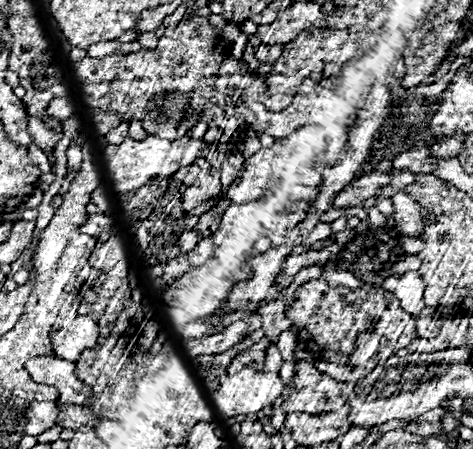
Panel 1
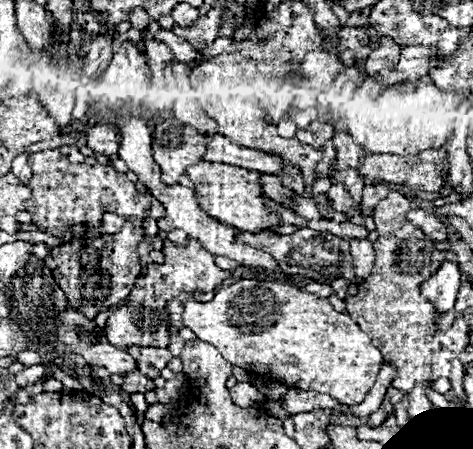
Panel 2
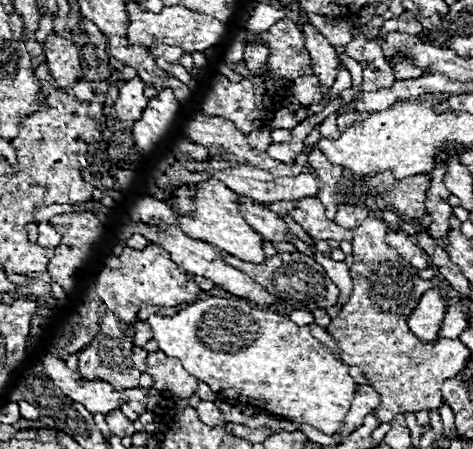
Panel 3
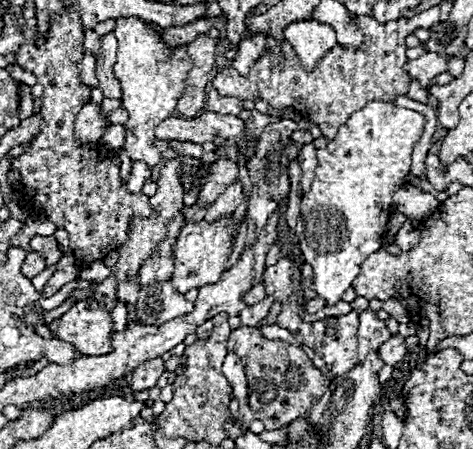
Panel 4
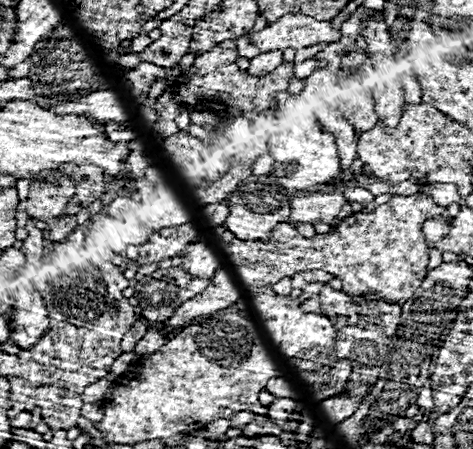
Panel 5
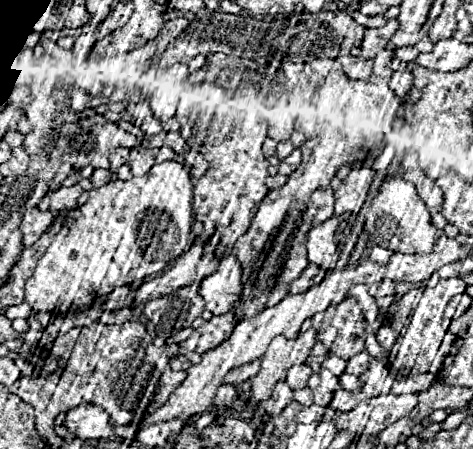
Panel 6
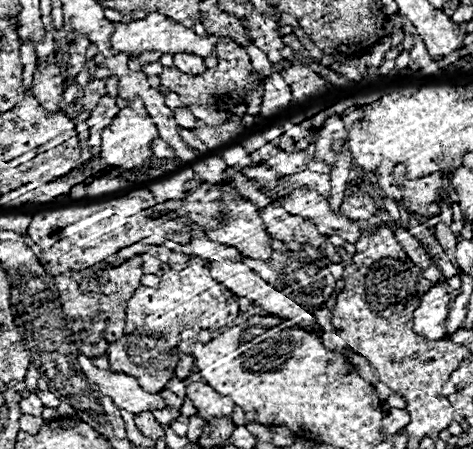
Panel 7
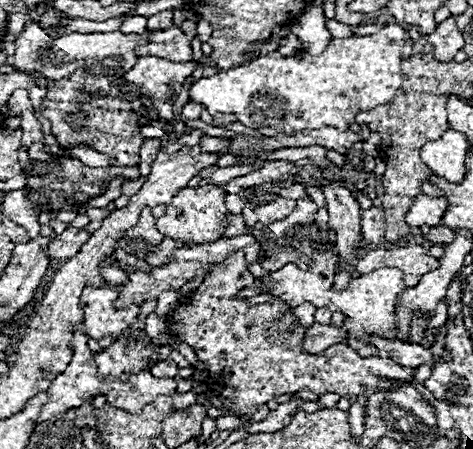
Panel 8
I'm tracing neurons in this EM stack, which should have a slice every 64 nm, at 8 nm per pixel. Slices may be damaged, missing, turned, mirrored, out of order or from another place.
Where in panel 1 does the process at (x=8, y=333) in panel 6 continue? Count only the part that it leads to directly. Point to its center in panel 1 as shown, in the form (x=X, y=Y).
(x=85, y=447)

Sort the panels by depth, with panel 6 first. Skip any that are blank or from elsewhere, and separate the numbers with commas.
6, 5, 7, 3, 2, 4, 8, 1

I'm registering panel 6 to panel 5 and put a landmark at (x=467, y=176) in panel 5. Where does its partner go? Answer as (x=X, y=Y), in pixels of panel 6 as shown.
(x=427, y=68)

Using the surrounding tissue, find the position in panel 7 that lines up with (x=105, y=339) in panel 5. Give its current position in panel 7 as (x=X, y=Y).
(x=361, y=330)

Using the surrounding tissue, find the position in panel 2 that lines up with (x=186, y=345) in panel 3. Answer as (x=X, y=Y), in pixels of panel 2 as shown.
(x=221, y=329)

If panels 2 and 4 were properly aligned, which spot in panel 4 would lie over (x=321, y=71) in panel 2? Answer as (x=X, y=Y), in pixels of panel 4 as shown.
(x=91, y=131)

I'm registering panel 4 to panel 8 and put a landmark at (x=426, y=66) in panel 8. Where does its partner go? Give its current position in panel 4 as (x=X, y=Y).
(x=395, y=84)

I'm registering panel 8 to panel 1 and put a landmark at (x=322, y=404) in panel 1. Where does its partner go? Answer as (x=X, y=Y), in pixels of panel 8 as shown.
(x=151, y=65)

